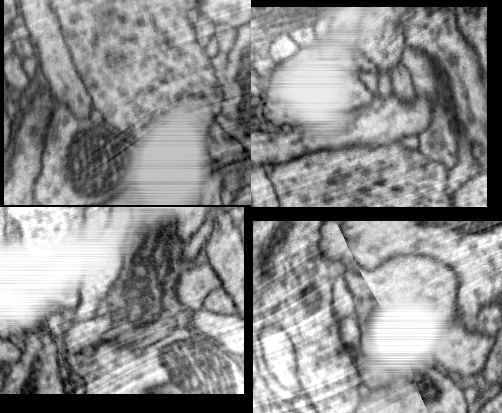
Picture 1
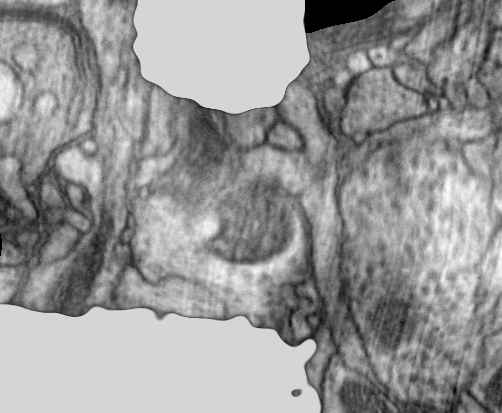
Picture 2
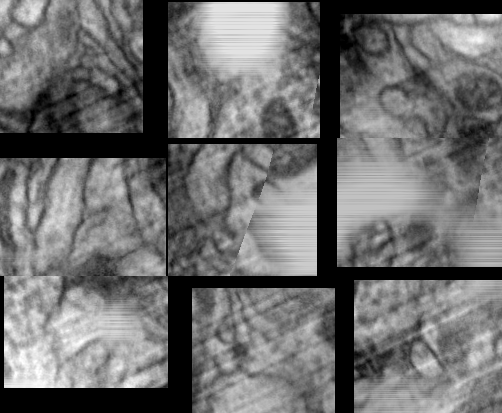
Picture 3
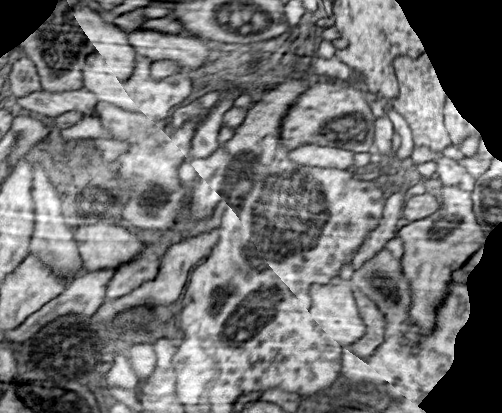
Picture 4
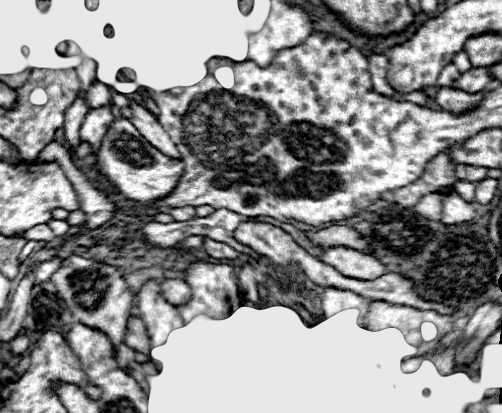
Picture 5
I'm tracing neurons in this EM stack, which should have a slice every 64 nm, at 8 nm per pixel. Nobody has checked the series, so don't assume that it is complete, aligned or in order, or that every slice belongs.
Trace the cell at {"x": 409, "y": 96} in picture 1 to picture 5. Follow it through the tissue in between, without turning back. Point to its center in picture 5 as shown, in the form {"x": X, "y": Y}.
{"x": 474, "y": 80}

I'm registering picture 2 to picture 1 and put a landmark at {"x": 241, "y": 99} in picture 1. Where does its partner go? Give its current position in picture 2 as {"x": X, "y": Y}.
{"x": 501, "y": 365}

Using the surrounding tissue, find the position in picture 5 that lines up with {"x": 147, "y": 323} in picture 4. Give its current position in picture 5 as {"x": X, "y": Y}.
{"x": 392, "y": 228}

